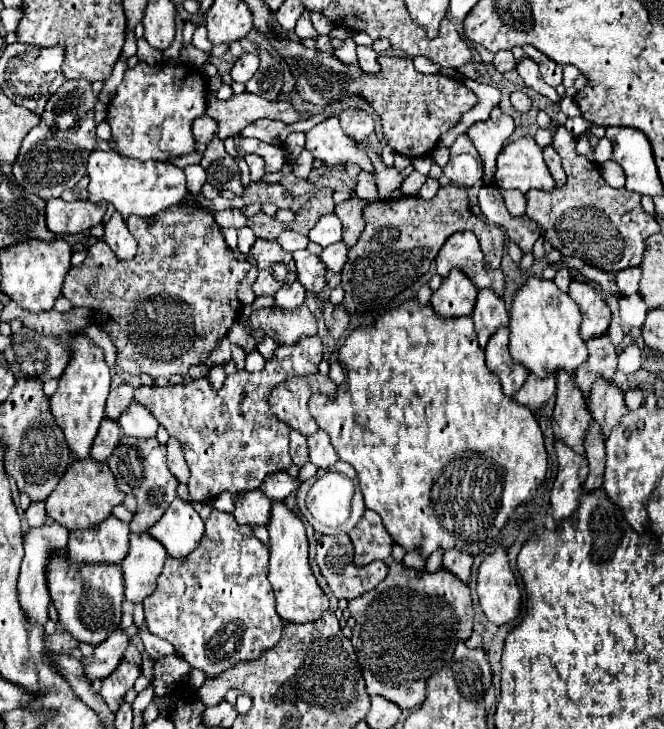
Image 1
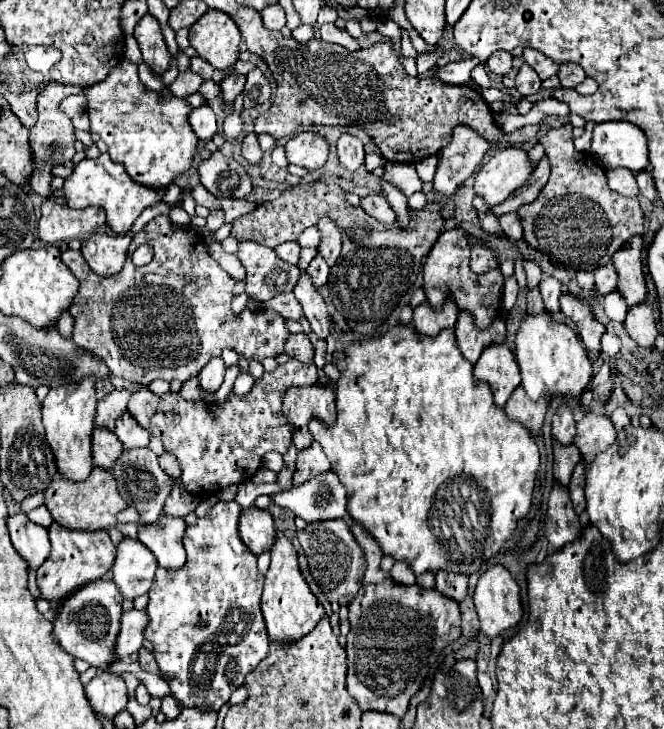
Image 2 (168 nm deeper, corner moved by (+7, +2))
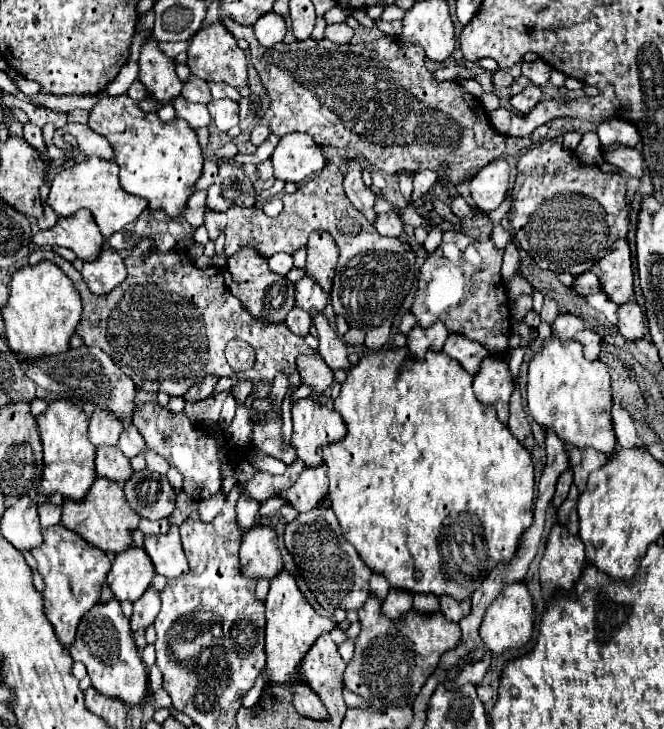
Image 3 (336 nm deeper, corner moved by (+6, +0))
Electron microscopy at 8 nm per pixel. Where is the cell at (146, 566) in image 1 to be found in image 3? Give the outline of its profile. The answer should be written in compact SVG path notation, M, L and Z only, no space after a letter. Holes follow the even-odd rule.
M131 546L129 550L115 556L105 584L119 602L135 602L149 588L153 576L155 570L149 556L145 556L145 550Z

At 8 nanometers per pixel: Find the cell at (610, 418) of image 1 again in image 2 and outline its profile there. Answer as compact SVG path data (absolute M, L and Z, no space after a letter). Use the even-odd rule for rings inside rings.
M586 412L580 418L574 444L580 448L586 464L590 464L594 456L606 450L612 442L616 442L616 428L614 428L614 422L606 414Z

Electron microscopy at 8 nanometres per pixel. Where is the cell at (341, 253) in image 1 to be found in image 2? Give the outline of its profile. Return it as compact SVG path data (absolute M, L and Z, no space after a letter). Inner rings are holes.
M318 254L312 262L310 262L310 266L306 268L306 272L312 276L312 280L316 282L316 286L324 286L326 284L326 280L328 280L328 270L330 270L330 266L326 264L326 260Z

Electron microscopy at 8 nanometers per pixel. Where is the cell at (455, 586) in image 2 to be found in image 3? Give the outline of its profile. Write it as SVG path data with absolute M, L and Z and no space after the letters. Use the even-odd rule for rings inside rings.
M441 596L441 612L443 612L443 616L447 620L457 624L461 618L471 614L471 602L469 600L467 602L457 602L457 600L449 598L449 596Z

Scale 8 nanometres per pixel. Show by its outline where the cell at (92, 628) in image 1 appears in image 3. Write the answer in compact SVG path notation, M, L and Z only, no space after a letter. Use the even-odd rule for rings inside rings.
M113 598L107 604L95 604L81 620L77 640L69 648L73 660L81 660L91 678L91 686L103 696L121 700L125 706L139 706L149 696L149 672L139 658L139 650L129 630L121 604Z

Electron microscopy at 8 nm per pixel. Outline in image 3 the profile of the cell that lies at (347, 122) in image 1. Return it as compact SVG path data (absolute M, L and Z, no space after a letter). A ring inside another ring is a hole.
M349 162L349 170L345 174L343 180L345 186L345 194L351 200L351 204L371 222L375 224L377 220L377 212L375 212L375 200L377 196L371 192L371 188L367 188L361 180L361 166L359 162Z

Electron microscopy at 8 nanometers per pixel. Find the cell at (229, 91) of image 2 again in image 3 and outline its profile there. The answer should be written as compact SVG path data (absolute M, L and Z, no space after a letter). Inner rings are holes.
M223 98L223 100L215 100L213 104L215 104L215 110L217 110L215 124L217 124L219 132L227 132L229 128L239 124L239 116L237 116L239 106L237 106L237 102L233 102L229 98Z

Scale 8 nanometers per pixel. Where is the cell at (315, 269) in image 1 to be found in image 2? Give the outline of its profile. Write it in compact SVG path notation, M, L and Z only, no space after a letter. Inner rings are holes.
M302 270L300 278L298 278L298 284L294 288L294 294L296 294L298 302L302 304L304 316L308 318L312 330L318 334L318 338L326 338L330 334L332 318L328 314L328 308L326 308L326 302L322 298L322 294L314 286L312 278L308 276L308 272Z

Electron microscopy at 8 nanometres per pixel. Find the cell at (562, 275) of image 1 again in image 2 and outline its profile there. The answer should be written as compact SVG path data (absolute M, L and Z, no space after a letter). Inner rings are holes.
M542 278L540 282L540 292L544 298L544 308L548 308L550 312L560 312L560 294L562 294L562 284L558 278Z

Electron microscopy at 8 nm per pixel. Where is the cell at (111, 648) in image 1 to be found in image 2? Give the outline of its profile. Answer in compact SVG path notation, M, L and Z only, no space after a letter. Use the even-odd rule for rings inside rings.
M130 610L122 614L120 632L112 648L114 658L126 658L132 652L138 652L142 648L142 642L144 642L142 632L146 628L146 622L148 622L148 616L144 610Z

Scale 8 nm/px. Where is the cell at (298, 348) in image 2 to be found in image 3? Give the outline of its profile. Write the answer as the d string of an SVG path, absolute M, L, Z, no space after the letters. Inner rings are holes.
M317 354L315 356L299 356L297 368L301 374L301 382L313 390L311 392L313 402L319 402L319 396L323 396L333 384L333 370L329 370L325 360Z

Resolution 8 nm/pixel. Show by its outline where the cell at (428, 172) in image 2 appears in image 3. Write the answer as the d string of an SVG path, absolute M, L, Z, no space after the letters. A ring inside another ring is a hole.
M419 172L417 176L413 176L413 206L423 208L423 194L427 194L427 190L437 182L437 174L435 172Z

